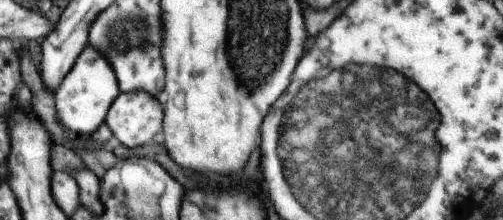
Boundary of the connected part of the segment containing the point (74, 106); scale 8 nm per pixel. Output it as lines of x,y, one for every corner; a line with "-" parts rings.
87,44
53,95
57,121
60,121
59,125
63,129
70,129
78,135
90,135
102,125
112,101
119,94
121,92
112,65
106,61
104,55
100,55
94,47

